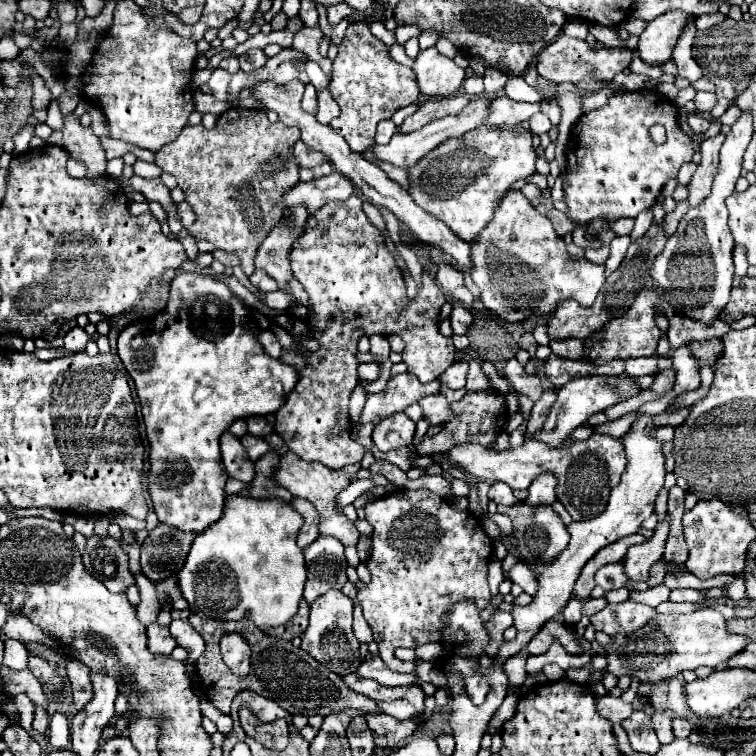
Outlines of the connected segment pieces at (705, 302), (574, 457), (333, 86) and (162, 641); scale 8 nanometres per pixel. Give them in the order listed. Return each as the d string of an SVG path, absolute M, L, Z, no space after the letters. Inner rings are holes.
M742 110L740 118L734 122L720 150L720 168L712 184L712 194L704 200L702 206L692 208L680 220L680 226L674 236L666 242L664 250L656 256L652 264L652 278L658 286L664 288L666 300L674 306L680 316L688 316L694 320L702 320L710 326L728 304L734 264L732 264L732 248L734 240L728 228L728 210L724 200L734 192L734 184L742 172L742 156L752 138L752 114Z
M610 436L574 442L570 448L558 450L533 439L524 442L522 446L508 448L502 452L484 448L482 444L460 444L460 448L452 448L452 452L446 452L446 456L470 476L490 484L504 482L514 490L526 490L536 476L552 472L558 478L558 500L570 512L572 520L588 520L604 512L612 488L620 482L620 476L626 470L624 446L620 440L614 440Z
M364 20L352 22L346 30L346 38L338 48L334 60L332 80L328 90L340 106L340 116L334 118L332 126L348 142L352 152L364 152L374 144L376 124L392 118L392 114L408 104L414 104L420 96L414 70L402 66L390 58L388 48L370 32L370 24Z
M152 622L148 626L148 642L154 654L172 654L172 650L178 646L176 640L170 636L168 626L160 626L158 622Z

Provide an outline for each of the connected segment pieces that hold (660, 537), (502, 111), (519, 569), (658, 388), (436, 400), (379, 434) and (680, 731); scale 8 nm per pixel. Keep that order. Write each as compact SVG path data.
M666 514L658 522L658 526L654 528L654 536L648 538L646 544L636 544L636 546L628 548L624 566L626 566L626 574L628 574L630 582L648 580L650 566L656 564L664 554L668 532L670 532L670 514Z
M502 96L502 98L496 98L492 102L492 112L486 120L486 124L490 126L512 126L512 124L522 124L522 122L528 122L534 114L534 110L540 112L540 104L528 104L528 102L516 102L516 100L510 100L508 96Z
M516 562L516 564L512 566L512 570L510 570L510 580L512 580L514 584L518 584L518 586L520 586L524 592L528 592L530 596L534 596L536 590L538 590L536 574L534 574L534 570L530 570L524 562Z
M664 370L664 372L656 374L654 384L650 388L652 388L652 392L656 392L656 394L662 396L662 394L670 392L672 386L674 386L674 370Z
M438 394L438 396L426 396L426 398L420 400L418 404L420 404L420 408L422 408L424 418L426 418L432 426L444 424L444 422L448 422L448 420L452 418L450 408L448 408L448 402L446 402L446 398L444 398L442 394Z
M398 412L396 416L388 416L388 420L380 420L380 424L374 426L372 440L378 450L388 452L400 446L408 446L412 442L414 430L416 424L404 412Z
M674 718L674 736L676 736L676 738L688 738L690 732L692 732L692 726L690 726L688 720Z

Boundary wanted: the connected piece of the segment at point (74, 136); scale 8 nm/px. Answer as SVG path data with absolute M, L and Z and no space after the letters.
M74 112L64 116L62 134L64 134L62 146L70 152L72 158L82 160L86 164L88 178L98 178L106 174L106 158L100 138L94 136L90 128L84 128Z

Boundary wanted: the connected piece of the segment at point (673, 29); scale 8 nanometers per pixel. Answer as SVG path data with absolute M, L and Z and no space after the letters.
M670 10L648 22L638 42L640 58L646 64L658 64L658 66L668 62L672 58L672 50L686 22L688 22L688 14L680 10Z

